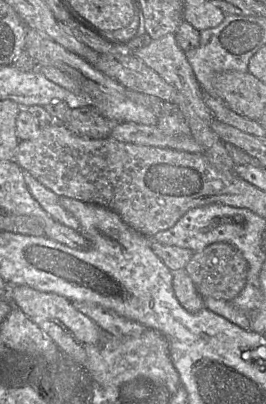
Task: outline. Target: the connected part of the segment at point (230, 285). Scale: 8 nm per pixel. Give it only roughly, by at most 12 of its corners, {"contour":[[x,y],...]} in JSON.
{"contour":[[227,243],[194,253],[185,271],[204,298],[232,301],[248,263]]}

